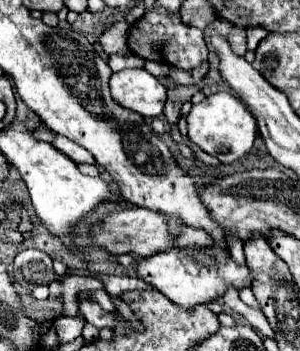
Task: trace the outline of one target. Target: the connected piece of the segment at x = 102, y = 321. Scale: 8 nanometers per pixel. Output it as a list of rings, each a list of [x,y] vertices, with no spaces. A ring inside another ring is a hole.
[[[81,300],[79,302],[81,314],[85,320],[97,328],[113,328],[115,326],[115,312],[105,312],[95,300]]]

